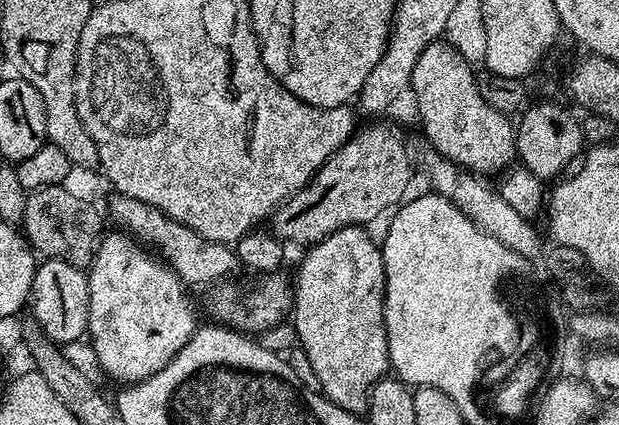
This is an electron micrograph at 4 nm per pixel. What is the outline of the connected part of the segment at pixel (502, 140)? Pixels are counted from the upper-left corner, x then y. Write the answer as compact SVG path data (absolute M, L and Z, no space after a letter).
M443 39L437 40L429 47L425 47L425 51L421 51L421 59L417 59L417 67L413 67L409 89L412 94L415 92L415 105L419 108L420 119L423 120L421 133L427 138L428 144L442 156L472 174L499 175L516 160L516 126L508 114L494 109L481 97L476 81L476 70L471 68L473 68L472 62L467 61L454 46Z

